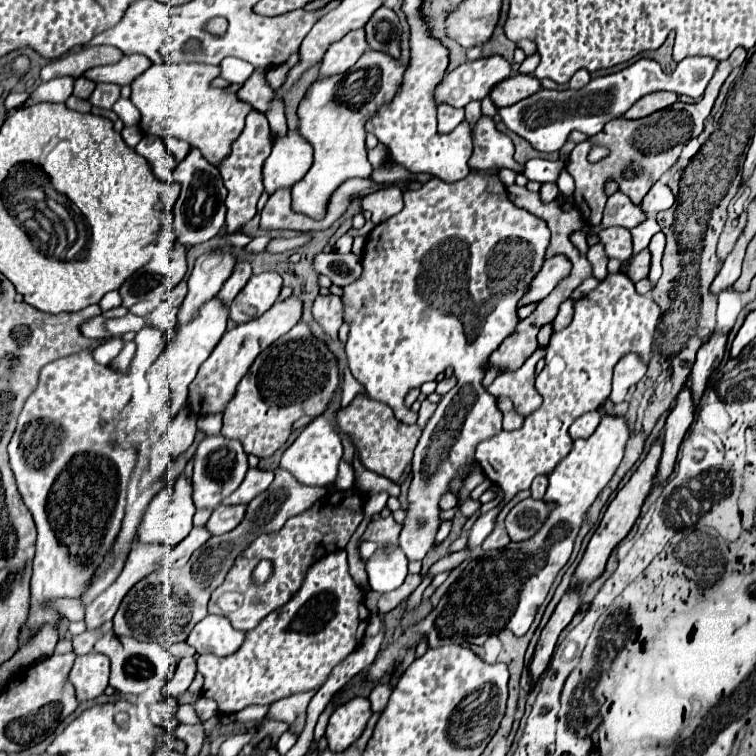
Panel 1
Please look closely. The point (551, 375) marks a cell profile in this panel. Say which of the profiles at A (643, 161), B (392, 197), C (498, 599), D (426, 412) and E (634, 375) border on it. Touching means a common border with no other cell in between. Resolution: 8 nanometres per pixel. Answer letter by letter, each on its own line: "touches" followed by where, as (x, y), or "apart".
A: apart
B: apart
C: touches (562, 458)
D: apart
E: touches (617, 363)

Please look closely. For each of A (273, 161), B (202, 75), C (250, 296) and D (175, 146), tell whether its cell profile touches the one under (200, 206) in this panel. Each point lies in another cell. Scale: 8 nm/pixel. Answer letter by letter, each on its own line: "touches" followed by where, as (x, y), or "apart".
A: apart
B: touches (204, 157)
C: apart
D: touches (186, 155)

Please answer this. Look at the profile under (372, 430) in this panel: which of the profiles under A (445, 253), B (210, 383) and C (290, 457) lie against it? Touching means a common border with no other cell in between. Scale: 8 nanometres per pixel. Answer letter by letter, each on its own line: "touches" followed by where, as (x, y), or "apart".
A: touches (391, 410)
B: apart
C: touches (336, 425)

